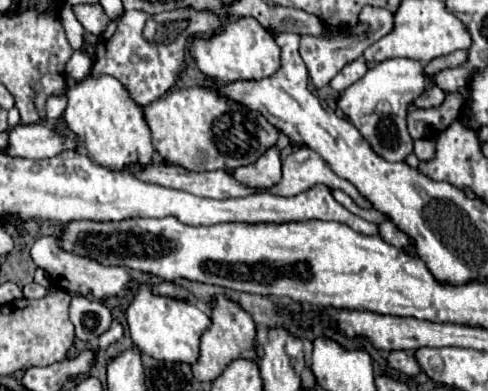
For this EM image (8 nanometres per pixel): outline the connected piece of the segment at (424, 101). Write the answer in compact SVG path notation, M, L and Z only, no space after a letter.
M431 88L418 98L414 104L418 108L430 109L439 107L445 100L445 93L439 88Z

